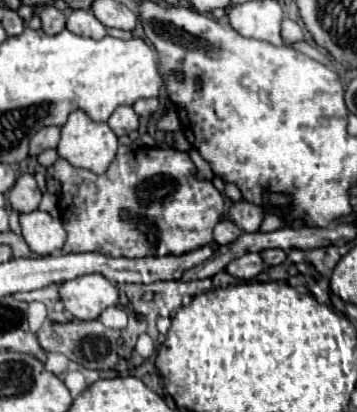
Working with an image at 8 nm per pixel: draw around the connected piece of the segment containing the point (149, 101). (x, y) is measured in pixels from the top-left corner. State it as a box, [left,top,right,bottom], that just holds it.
[133,98,159,118]

